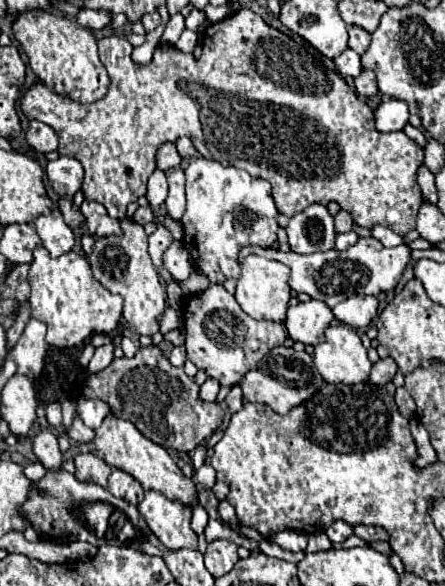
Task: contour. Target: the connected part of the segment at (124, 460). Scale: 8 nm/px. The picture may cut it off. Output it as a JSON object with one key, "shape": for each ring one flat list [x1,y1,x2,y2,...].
{"shape":[[109,413,101,427,95,429,95,449,97,453,103,457,103,461,115,469,127,471,129,475,133,475,145,489,153,489,163,493,167,499,181,499,185,505,193,505,197,501,197,491,195,491,195,483,191,479,187,479,181,469,177,467,177,463,169,457,169,453,149,441,131,421,119,419,113,413]]}

